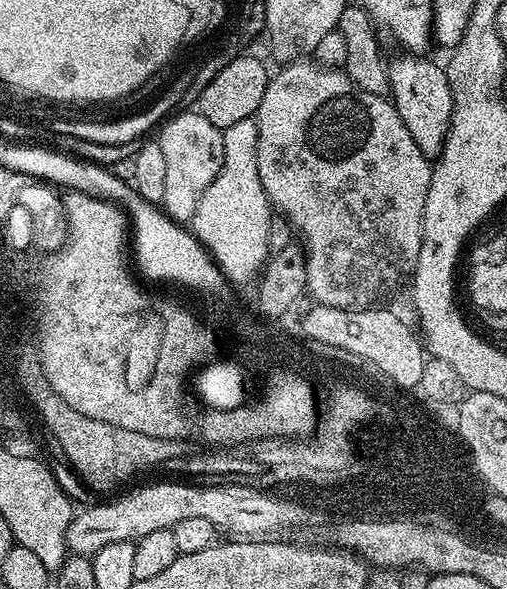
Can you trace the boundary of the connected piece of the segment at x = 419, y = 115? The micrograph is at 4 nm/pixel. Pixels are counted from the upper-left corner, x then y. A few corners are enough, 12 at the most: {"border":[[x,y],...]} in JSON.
{"border":[[389,62],[391,101],[419,152],[441,153],[453,119],[444,65]]}

